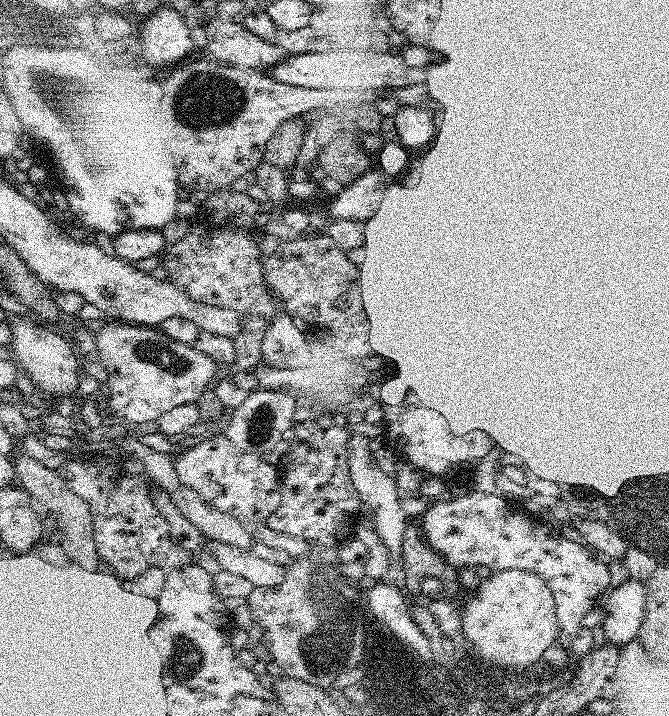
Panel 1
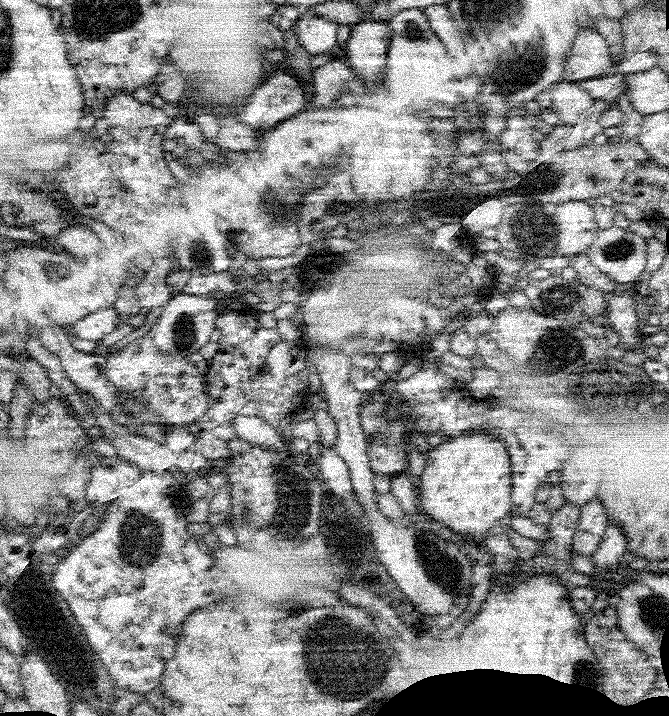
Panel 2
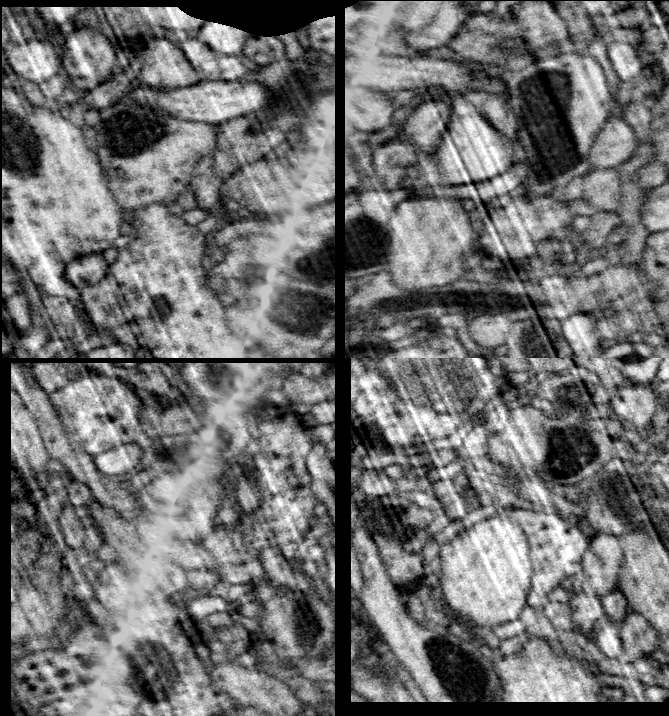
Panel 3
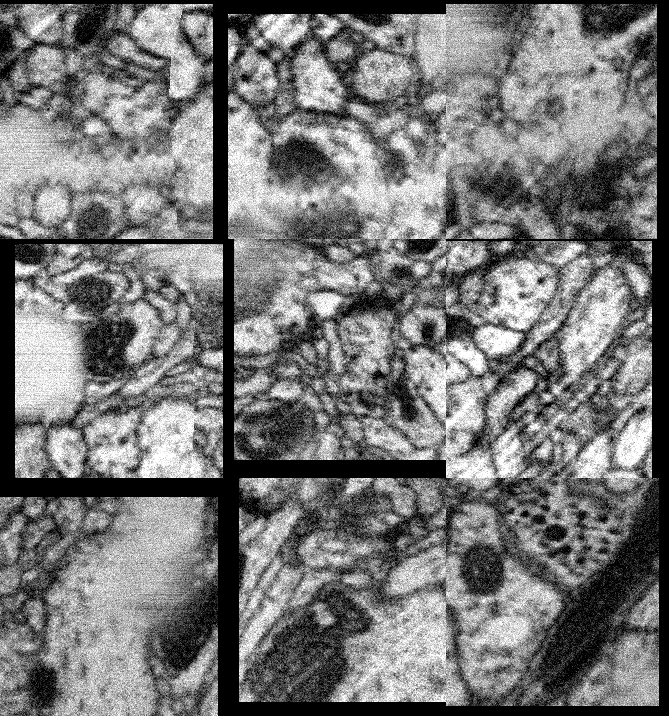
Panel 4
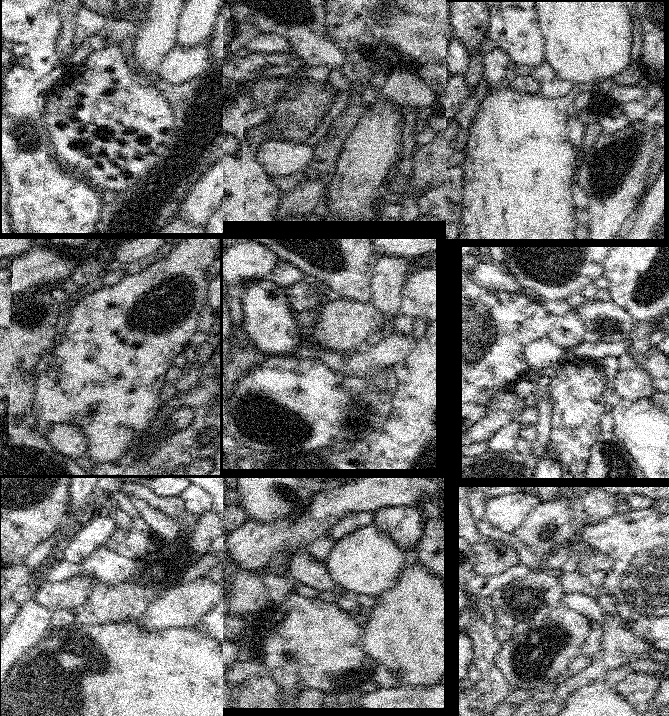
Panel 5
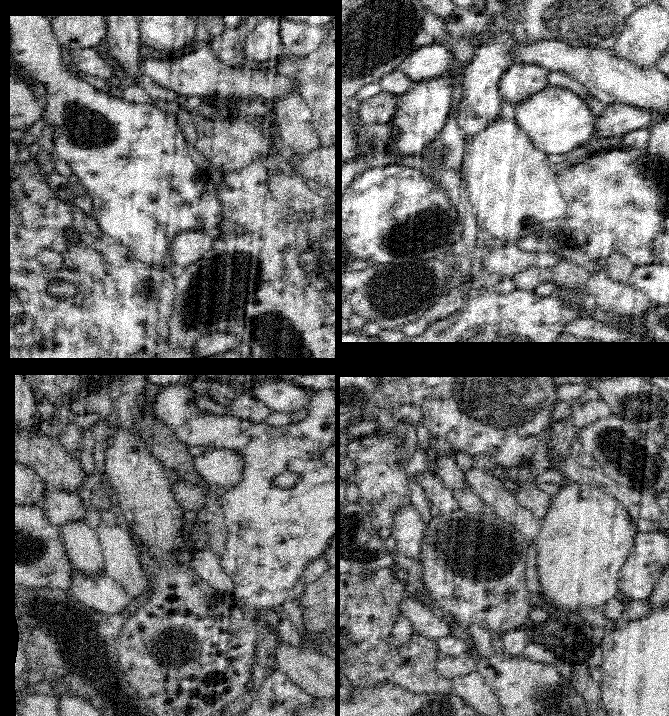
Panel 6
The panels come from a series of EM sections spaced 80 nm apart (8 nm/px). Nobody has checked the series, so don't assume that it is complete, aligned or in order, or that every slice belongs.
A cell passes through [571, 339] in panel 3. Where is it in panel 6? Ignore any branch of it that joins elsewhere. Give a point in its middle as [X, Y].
[661, 283]

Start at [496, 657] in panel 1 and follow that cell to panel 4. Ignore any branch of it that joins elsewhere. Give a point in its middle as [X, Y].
[184, 457]

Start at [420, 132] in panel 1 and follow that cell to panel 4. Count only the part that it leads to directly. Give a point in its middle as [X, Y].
[284, 28]

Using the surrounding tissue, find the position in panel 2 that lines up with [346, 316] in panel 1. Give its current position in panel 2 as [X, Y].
[268, 219]

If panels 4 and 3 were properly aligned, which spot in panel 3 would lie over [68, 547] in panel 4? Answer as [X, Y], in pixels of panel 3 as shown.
[582, 632]

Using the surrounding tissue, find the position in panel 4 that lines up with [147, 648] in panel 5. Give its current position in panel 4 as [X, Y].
[405, 600]

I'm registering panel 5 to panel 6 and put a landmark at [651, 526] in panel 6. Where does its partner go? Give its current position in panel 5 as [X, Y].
[528, 714]

